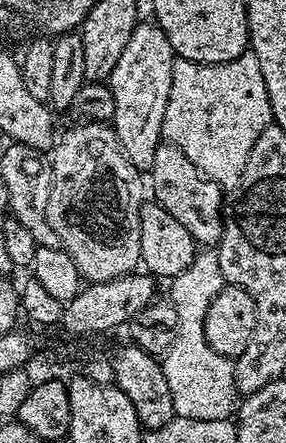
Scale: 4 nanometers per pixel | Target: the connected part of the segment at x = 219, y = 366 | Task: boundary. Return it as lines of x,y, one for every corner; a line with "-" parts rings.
202,251
180,275
172,278
174,285
168,293
178,316
176,343
161,358
162,370
168,379
168,391
172,391
174,412
179,417
224,421
235,412
234,361
208,347
204,335
204,318
212,299
224,287
218,254

